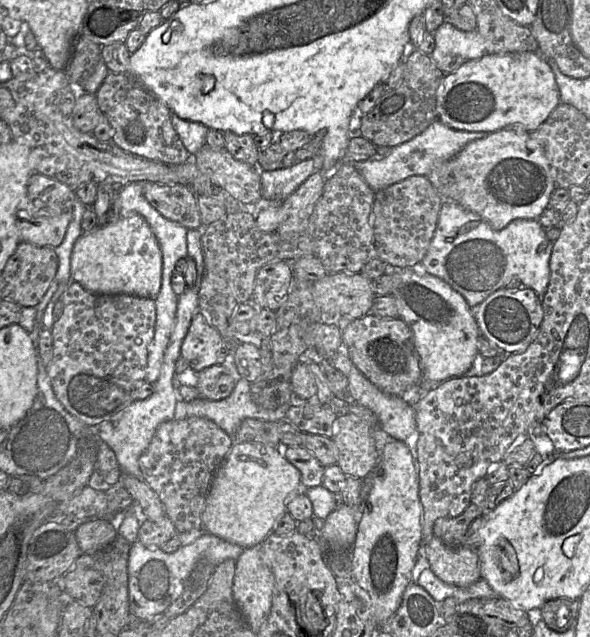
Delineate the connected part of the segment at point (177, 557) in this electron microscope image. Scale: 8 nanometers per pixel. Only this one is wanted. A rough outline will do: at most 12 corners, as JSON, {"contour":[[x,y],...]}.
{"contour":[[204,532],[173,553],[132,544],[129,611],[164,613],[196,563],[244,548]]}

